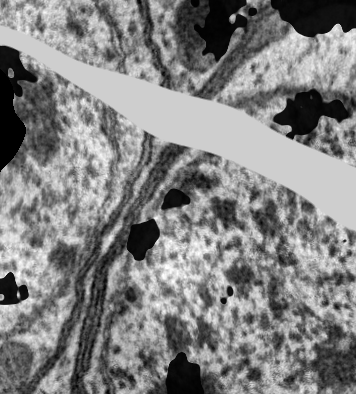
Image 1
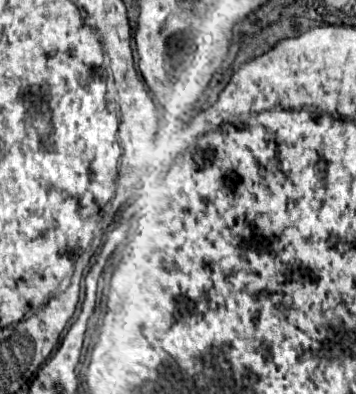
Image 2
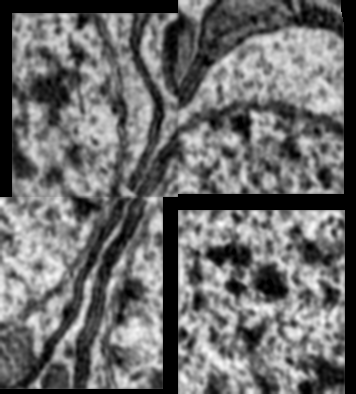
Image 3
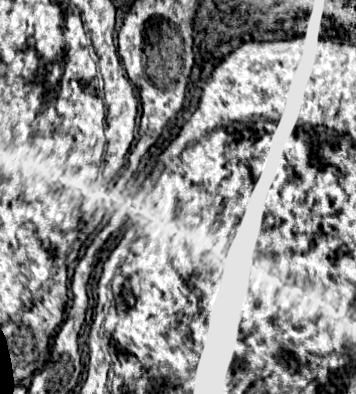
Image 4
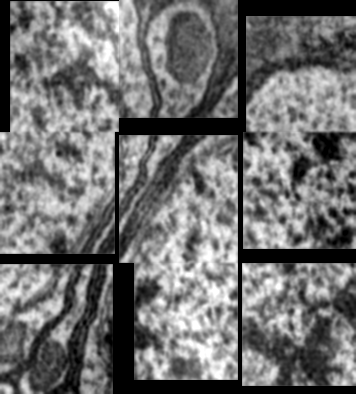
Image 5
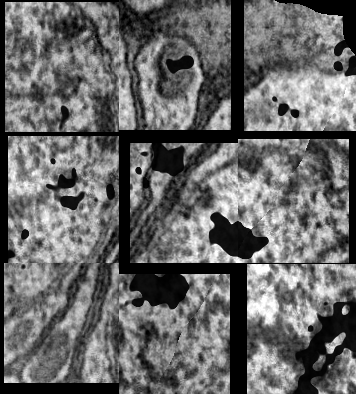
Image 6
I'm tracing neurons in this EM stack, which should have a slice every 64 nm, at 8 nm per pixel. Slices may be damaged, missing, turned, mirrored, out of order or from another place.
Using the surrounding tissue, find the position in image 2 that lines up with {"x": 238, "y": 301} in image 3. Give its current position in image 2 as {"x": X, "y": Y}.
{"x": 240, "y": 267}

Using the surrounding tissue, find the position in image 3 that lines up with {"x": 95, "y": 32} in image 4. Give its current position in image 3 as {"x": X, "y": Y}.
{"x": 114, "y": 39}

